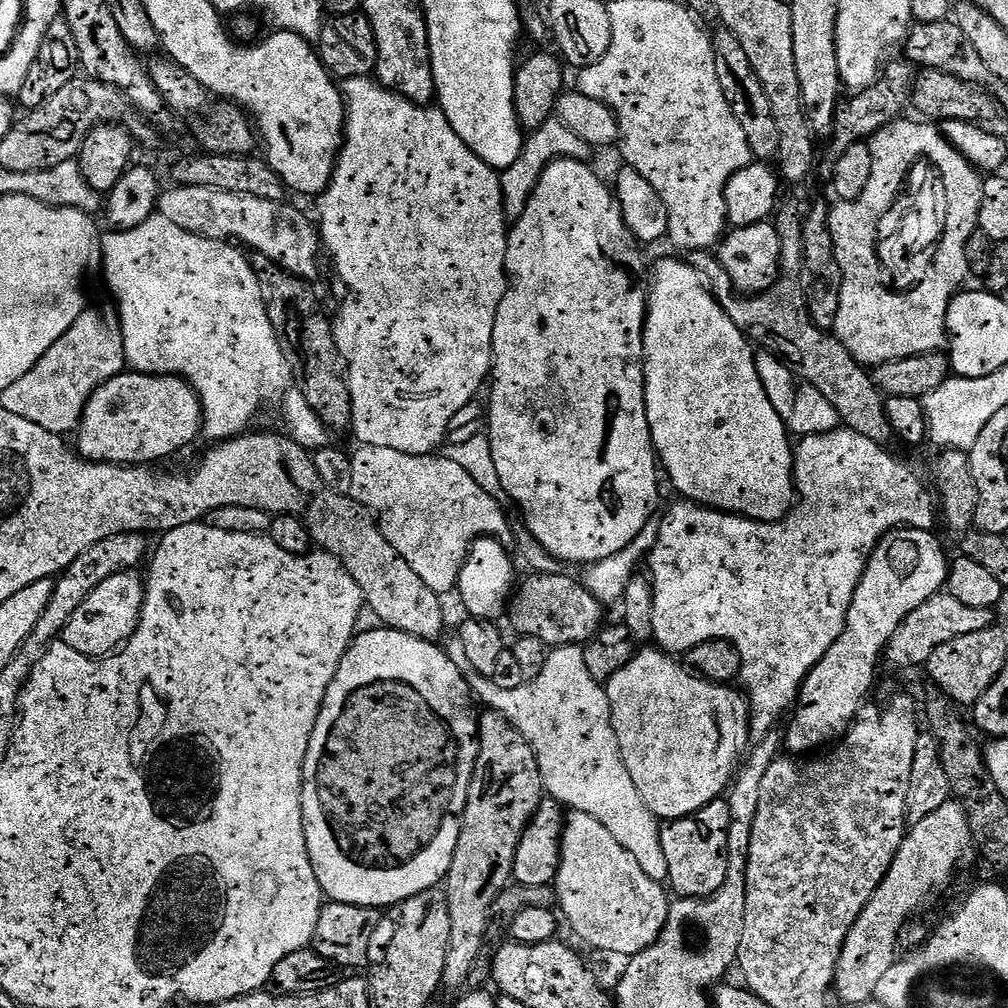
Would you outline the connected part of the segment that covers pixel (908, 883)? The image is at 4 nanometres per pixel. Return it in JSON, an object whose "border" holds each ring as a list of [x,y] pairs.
{"border":[[[955,798],[938,806],[938,810],[934,810],[934,814],[926,814],[926,818],[922,818],[922,822],[909,827],[904,834],[902,846],[898,846],[898,854],[894,856],[894,862],[890,866],[886,878],[882,878],[882,882],[878,886],[878,890],[874,890],[870,902],[866,902],[862,914],[858,914],[858,918],[854,922],[846,942],[840,947],[840,961],[836,967],[836,983],[834,985],[835,995],[840,995],[846,1003],[856,1004],[856,1006],[863,1006],[867,1000],[875,997],[879,980],[890,971],[890,966],[896,964],[898,959],[896,951],[900,948],[900,935],[903,934],[908,919],[923,906],[924,899],[931,892],[940,892],[951,882],[956,867],[967,858],[972,844],[974,848],[974,835],[968,821],[968,812],[964,809],[963,804]]]}

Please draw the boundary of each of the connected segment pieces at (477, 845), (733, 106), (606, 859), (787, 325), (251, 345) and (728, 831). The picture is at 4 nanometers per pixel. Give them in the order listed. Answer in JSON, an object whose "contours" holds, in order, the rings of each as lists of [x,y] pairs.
{"contours":[[[[484,710],[484,713],[481,711],[478,716],[478,735],[480,749],[466,798],[466,806],[460,819],[458,846],[454,846],[454,858],[450,862],[446,887],[443,889],[450,912],[450,940],[443,979],[445,989],[465,987],[463,984],[467,982],[468,975],[471,974],[472,967],[475,966],[476,959],[484,948],[484,935],[488,932],[488,920],[493,919],[494,902],[498,894],[502,894],[502,890],[513,883],[512,871],[514,858],[518,854],[518,842],[522,842],[522,834],[532,821],[545,795],[542,774],[532,743],[502,713],[491,710]]],[[[727,30],[712,32],[710,39],[714,50],[714,70],[718,74],[718,86],[722,86],[722,94],[726,94],[726,102],[730,102],[730,110],[734,110],[734,118],[738,118],[738,126],[746,134],[746,142],[750,142],[753,157],[760,162],[772,162],[778,157],[778,126],[774,123],[774,113],[770,110],[770,101],[766,98],[766,90],[762,90],[762,81],[754,74],[754,66],[750,66],[750,58],[746,50],[738,43],[738,38]]],[[[572,810],[567,813],[564,822],[564,833],[560,839],[560,865],[558,866],[558,874],[554,881],[556,904],[562,916],[562,911],[564,911],[564,916],[568,919],[569,926],[572,927],[590,947],[597,948],[600,952],[613,952],[616,956],[624,956],[623,958],[637,956],[639,952],[646,950],[660,937],[668,921],[670,896],[666,888],[666,893],[664,893],[664,888],[665,885],[661,883],[661,881],[650,878],[650,874],[646,874],[646,870],[642,870],[642,866],[638,866],[638,858],[634,858],[634,854],[630,854],[630,850],[626,850],[626,846],[622,846],[622,842],[618,842],[618,838],[614,838],[614,834],[610,834],[610,830],[606,830],[606,826],[602,826],[602,822],[598,822],[598,818],[590,818],[590,814],[582,811]]],[[[794,202],[784,203],[777,209],[772,223],[778,231],[781,243],[779,254],[779,278],[774,286],[764,292],[743,294],[737,291],[730,276],[722,267],[719,257],[711,251],[692,252],[686,262],[691,265],[707,284],[709,291],[719,301],[730,320],[744,335],[761,349],[781,357],[794,371],[797,379],[822,392],[840,415],[840,423],[851,432],[862,434],[876,444],[887,445],[893,439],[890,418],[886,418],[885,397],[876,387],[875,379],[865,365],[858,363],[842,346],[842,342],[825,329],[818,327],[810,318],[805,292],[802,290],[802,238],[803,215]]],[[[159,214],[142,222],[142,226],[134,230],[112,230],[107,234],[109,236],[105,240],[103,237],[99,241],[98,256],[104,259],[104,280],[116,299],[114,307],[120,314],[124,335],[124,363],[131,371],[145,372],[151,376],[181,376],[187,380],[200,395],[200,405],[204,411],[203,431],[224,438],[243,433],[263,404],[291,390],[288,416],[293,426],[300,428],[304,435],[303,443],[308,446],[329,443],[328,425],[321,422],[314,410],[310,410],[303,394],[293,390],[292,374],[288,371],[288,363],[268,317],[262,290],[258,290],[258,278],[252,269],[252,261],[239,252],[241,249],[235,243],[190,234],[190,230],[181,230],[170,222],[170,218]]],[[[721,798],[710,802],[702,810],[698,810],[689,816],[683,816],[681,820],[665,823],[660,829],[660,841],[662,842],[662,854],[666,854],[666,866],[668,867],[667,883],[672,884],[671,891],[680,898],[703,898],[713,896],[726,882],[728,877],[728,862],[730,851],[728,843],[732,840],[732,808],[727,804],[727,799]]]]}

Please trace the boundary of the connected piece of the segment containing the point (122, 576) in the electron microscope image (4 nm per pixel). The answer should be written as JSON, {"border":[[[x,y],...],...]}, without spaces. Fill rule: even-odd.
{"border":[[[139,571],[119,572],[106,582],[102,582],[74,610],[70,622],[62,633],[63,643],[87,656],[103,658],[128,643],[138,625],[140,625],[140,611],[144,608],[144,589],[146,580]]]}

